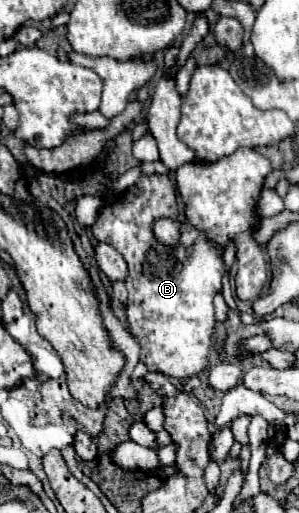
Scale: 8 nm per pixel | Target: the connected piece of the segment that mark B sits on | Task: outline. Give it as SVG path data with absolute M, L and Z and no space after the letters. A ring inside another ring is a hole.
M166 174L142 176L138 184L128 188L106 204L92 226L98 242L114 246L128 264L128 326L142 346L140 360L148 372L160 372L174 378L190 378L208 366L210 336L214 332L212 298L222 288L222 248L210 244L204 232L190 224L180 224L182 242L178 248L160 244L152 234L154 218L176 218L176 190Z

